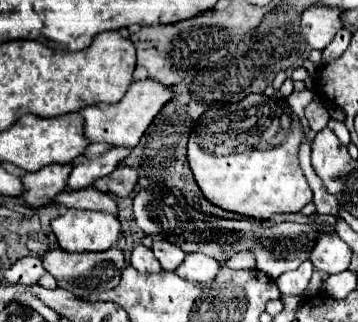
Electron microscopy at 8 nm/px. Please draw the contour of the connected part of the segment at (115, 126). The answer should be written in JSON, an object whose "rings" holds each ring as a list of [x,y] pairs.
{"rings":[[[142,80],[142,82],[132,82],[128,92],[122,96],[120,102],[116,104],[94,104],[88,108],[80,108],[78,112],[84,118],[84,136],[90,142],[106,142],[114,148],[124,146],[124,148],[134,148],[154,116],[162,110],[162,106],[172,98],[172,90],[168,86],[162,86],[160,82],[154,80]]]}

